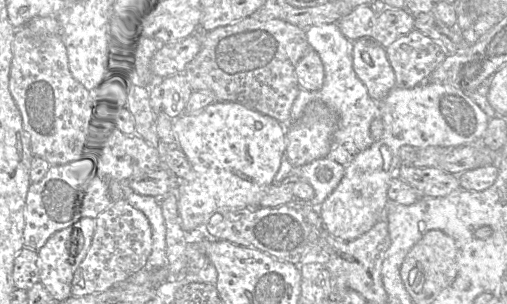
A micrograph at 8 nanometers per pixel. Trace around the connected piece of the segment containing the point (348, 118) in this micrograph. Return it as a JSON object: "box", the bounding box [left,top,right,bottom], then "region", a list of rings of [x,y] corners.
{"box":[289,23,379,151],"region":[[[337,23],[312,26],[305,30],[310,49],[316,51],[323,63],[325,79],[318,91],[300,89],[291,109],[289,123],[299,120],[306,107],[313,101],[321,101],[338,116],[338,127],[333,135],[333,144],[354,144],[359,151],[369,148],[374,142],[370,135],[371,122],[379,117],[379,105],[373,100],[366,86],[353,68],[353,42],[346,38]]]}

